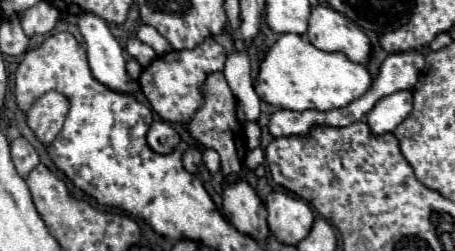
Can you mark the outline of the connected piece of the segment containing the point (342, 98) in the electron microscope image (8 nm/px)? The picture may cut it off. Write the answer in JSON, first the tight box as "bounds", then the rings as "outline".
{"bounds":[256,34,372,112],"outline":[[[282,34],[280,40],[268,50],[258,82],[256,94],[272,106],[288,110],[320,110],[328,112],[344,108],[352,100],[362,98],[372,86],[372,74],[364,64],[352,62],[342,52],[324,52],[312,46],[298,34]]]}

